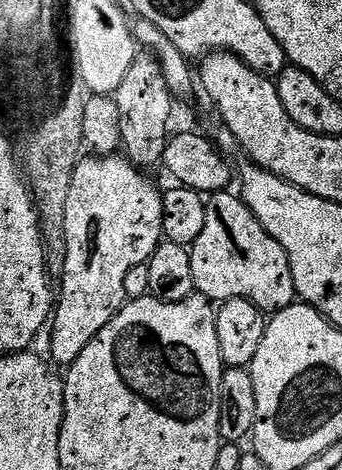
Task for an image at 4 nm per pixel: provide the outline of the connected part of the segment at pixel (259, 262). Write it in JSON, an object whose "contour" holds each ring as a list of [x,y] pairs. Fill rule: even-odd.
{"contour":[[[217,192],[207,199],[206,228],[202,228],[202,236],[192,243],[190,253],[195,293],[203,294],[213,303],[241,298],[250,300],[260,310],[275,312],[297,301],[290,260],[282,244],[262,228],[244,199],[235,193]]]}

